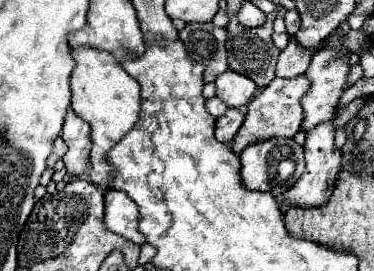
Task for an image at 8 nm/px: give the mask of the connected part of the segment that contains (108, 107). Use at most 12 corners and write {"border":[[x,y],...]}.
{"border":[[74,49],[72,109],[90,123],[90,179],[136,125],[140,87],[110,53]]}

